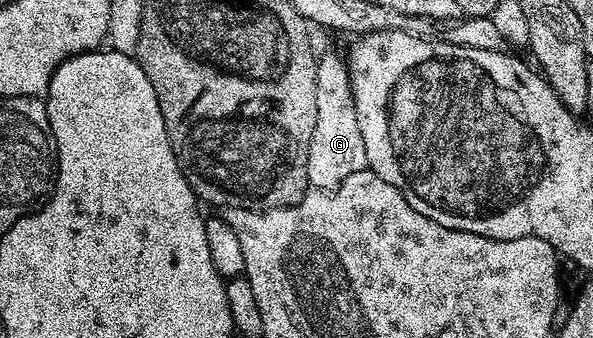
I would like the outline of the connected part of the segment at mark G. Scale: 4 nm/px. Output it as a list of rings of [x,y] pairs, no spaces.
[[[336,53],[319,54],[316,63],[316,82],[318,83],[318,119],[314,123],[314,135],[310,139],[308,152],[308,183],[313,190],[331,191],[340,186],[354,171],[368,168],[366,143],[362,143],[362,127],[358,127],[358,111],[354,107],[352,80],[348,74],[348,62]]]

